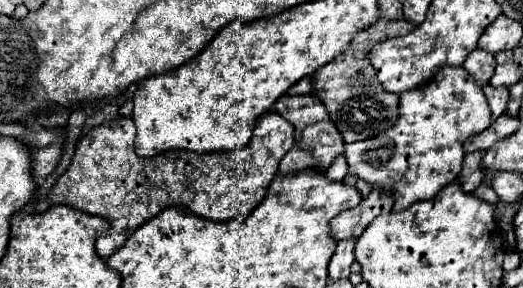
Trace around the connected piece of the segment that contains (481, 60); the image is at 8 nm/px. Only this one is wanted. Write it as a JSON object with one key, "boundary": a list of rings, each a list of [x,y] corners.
{"boundary":[[[474,49],[464,65],[462,65],[480,85],[486,85],[494,73],[494,67],[496,67],[496,61],[494,61],[494,55],[482,51],[482,49]]]}

